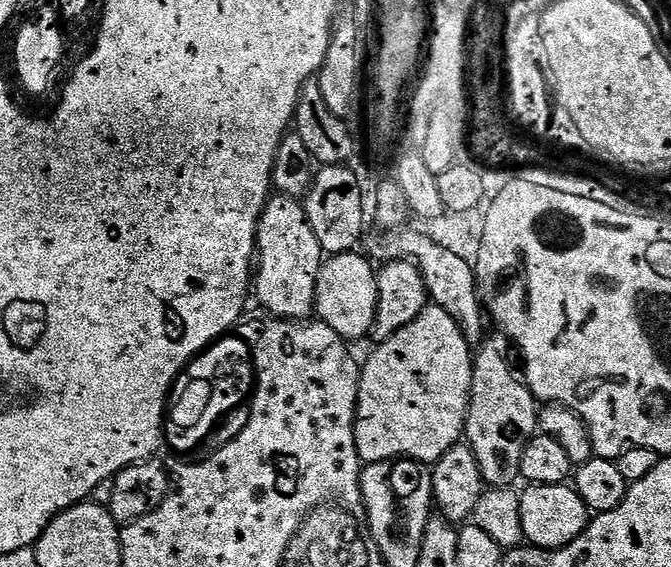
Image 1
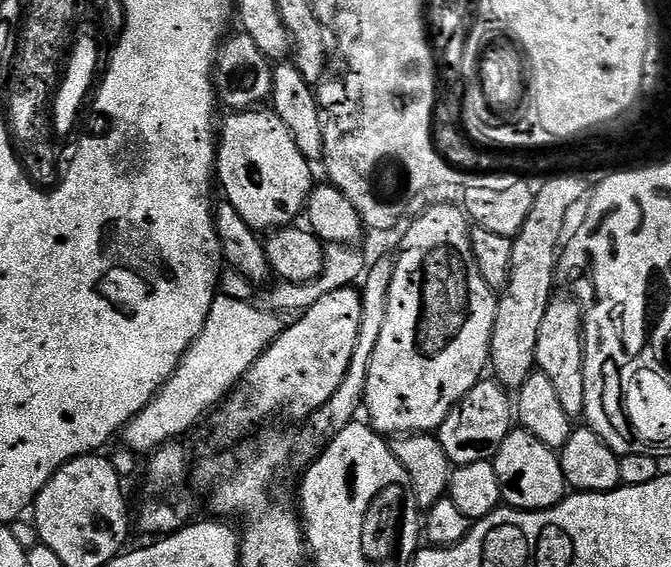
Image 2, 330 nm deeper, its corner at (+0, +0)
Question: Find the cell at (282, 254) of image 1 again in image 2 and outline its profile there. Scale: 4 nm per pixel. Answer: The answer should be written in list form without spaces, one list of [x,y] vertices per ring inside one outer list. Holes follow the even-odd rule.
[[[249,110],[247,112],[232,112],[228,117],[223,117],[222,123],[218,128],[218,147],[216,149],[216,176],[218,177],[218,184],[224,187],[227,203],[234,206],[234,210],[238,210],[238,214],[242,214],[242,218],[246,218],[246,222],[251,228],[256,229],[257,233],[264,234],[269,230],[278,228],[286,228],[297,223],[296,220],[301,219],[302,213],[305,211],[308,196],[312,193],[314,181],[312,181],[313,165],[302,154],[302,150],[298,150],[298,146],[294,142],[294,138],[290,134],[290,130],[286,126],[286,122],[282,122],[282,118],[278,118],[278,114],[271,110]]]

